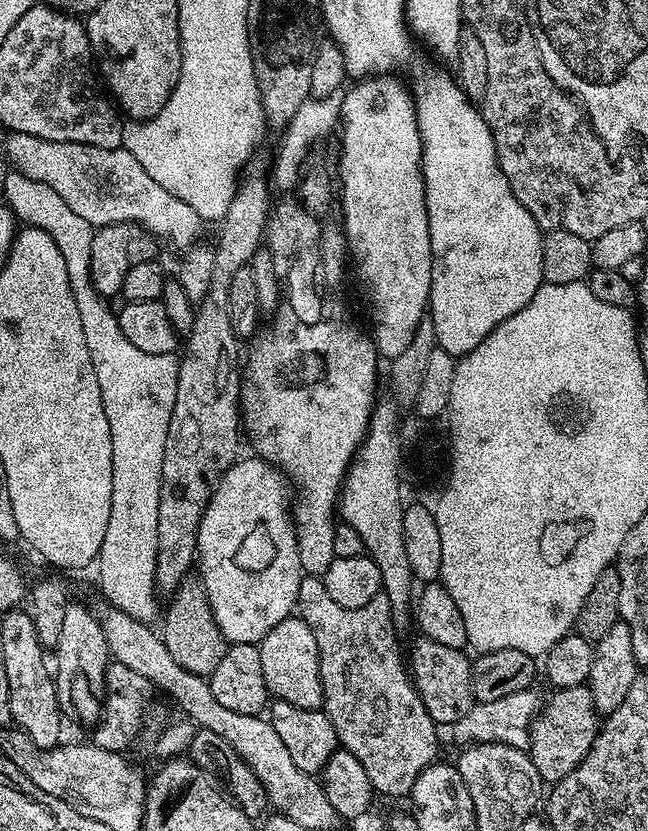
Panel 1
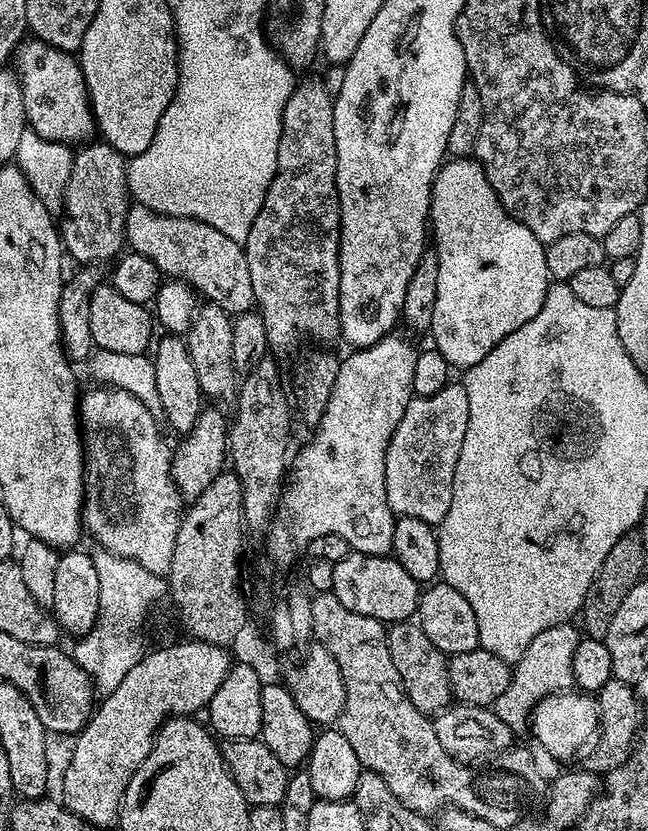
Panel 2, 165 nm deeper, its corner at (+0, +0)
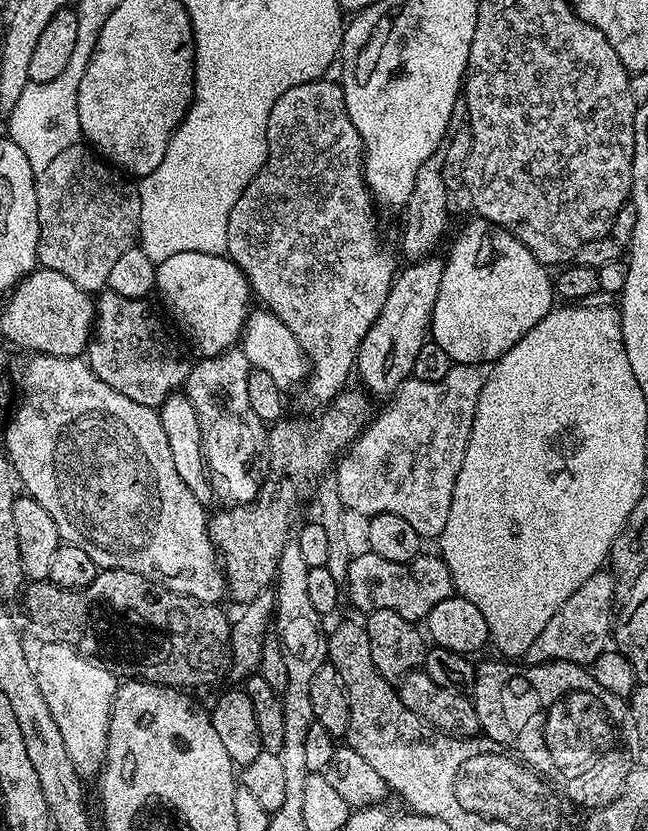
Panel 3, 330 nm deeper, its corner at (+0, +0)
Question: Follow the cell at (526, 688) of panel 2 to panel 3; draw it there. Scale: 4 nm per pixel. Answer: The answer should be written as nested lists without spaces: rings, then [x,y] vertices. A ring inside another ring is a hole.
[[[601,570],[594,573],[546,622],[542,634],[534,638],[528,647],[526,656],[532,662],[547,662],[550,660],[565,660],[571,664],[590,666],[609,647],[614,636],[614,608],[612,612],[612,599],[618,595],[616,579],[611,571]]]

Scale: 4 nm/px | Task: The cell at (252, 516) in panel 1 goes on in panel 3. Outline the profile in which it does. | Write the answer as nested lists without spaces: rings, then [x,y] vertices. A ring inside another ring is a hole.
[[[436,254],[430,255],[397,271],[396,277],[390,282],[390,294],[386,294],[386,306],[382,306],[382,314],[378,314],[374,326],[370,326],[360,344],[355,371],[358,376],[360,372],[359,383],[373,397],[391,397],[398,386],[411,377],[414,358],[418,350],[422,350],[425,340],[429,339],[434,302],[438,302],[438,290],[442,286],[444,273],[444,260],[438,257]]]

